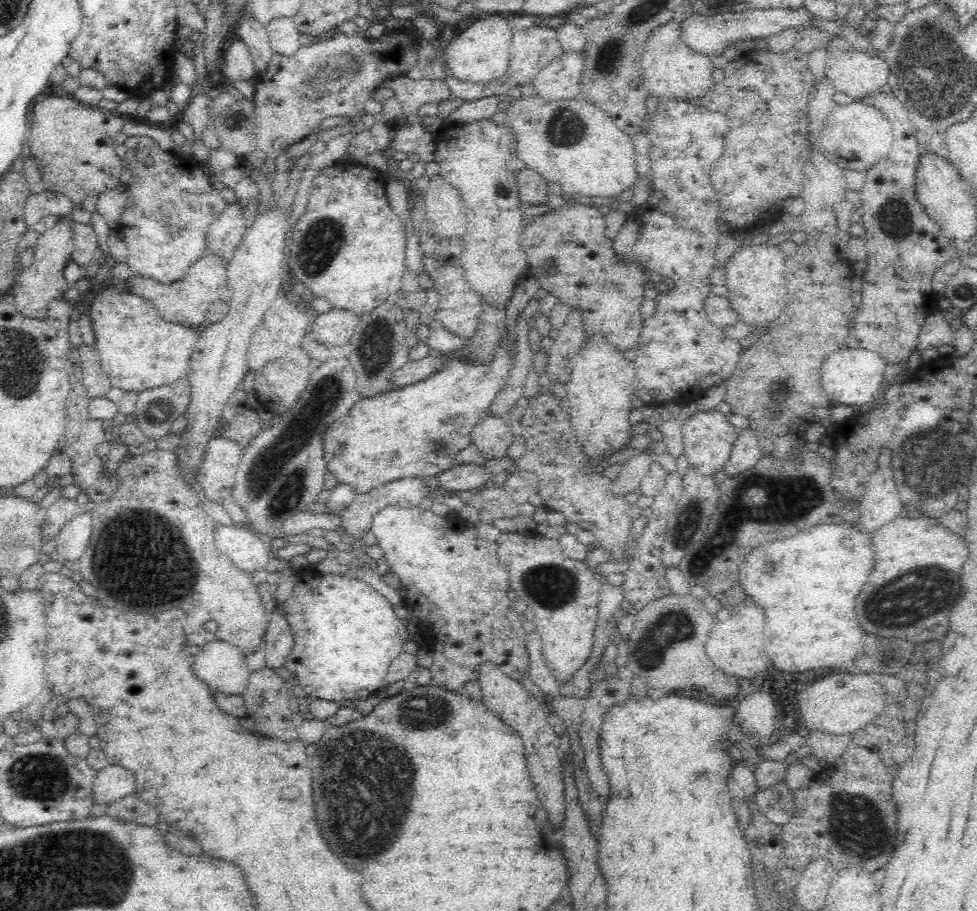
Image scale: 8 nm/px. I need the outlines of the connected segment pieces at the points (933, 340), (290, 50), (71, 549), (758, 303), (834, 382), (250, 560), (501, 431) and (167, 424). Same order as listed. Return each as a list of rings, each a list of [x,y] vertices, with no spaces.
[[[936,310],[925,318],[917,341],[917,349],[920,353],[933,347],[952,346],[952,342],[952,328],[944,319],[943,311]]]
[[[276,16],[266,24],[272,50],[282,56],[292,56],[301,46],[301,32],[296,28],[292,16]]]
[[[80,510],[57,534],[55,556],[61,561],[77,562],[87,549],[92,531],[91,513]]]
[[[771,242],[742,246],[742,250],[733,252],[723,268],[725,273],[727,297],[740,320],[755,326],[756,332],[775,322],[786,306],[785,256],[778,245]]]
[[[866,349],[838,350],[830,354],[822,364],[822,386],[833,404],[862,406],[872,402],[882,393],[887,362],[876,352]]]
[[[241,524],[218,526],[214,538],[218,550],[249,574],[264,569],[268,558],[275,553],[266,538]]]
[[[485,414],[473,426],[471,441],[477,445],[487,459],[507,456],[506,450],[515,440],[509,422],[506,415]]]
[[[186,377],[137,392],[135,409],[131,419],[152,440],[170,433],[172,424],[185,414],[191,401],[191,386]]]

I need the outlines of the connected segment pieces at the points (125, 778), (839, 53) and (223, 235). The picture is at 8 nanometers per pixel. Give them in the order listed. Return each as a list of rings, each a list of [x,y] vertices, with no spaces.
[[[108,764],[96,771],[93,784],[95,804],[110,804],[114,800],[134,793],[136,788],[133,772],[118,764]]]
[[[844,38],[830,40],[827,49],[827,59],[825,62],[825,76],[838,92],[846,92],[850,98],[864,98],[868,96],[868,90],[876,90],[876,86],[884,86],[890,76],[890,67],[885,59],[872,50],[865,52],[857,45],[848,43]]]
[[[237,201],[227,204],[223,214],[208,228],[206,251],[220,255],[226,263],[233,260],[244,232],[248,230],[243,213]]]

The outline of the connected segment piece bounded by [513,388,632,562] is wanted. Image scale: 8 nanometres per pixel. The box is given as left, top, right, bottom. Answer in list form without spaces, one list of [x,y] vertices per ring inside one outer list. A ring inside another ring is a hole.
[[[540,388],[530,397],[520,420],[525,450],[513,461],[521,474],[539,481],[539,495],[546,510],[561,512],[569,523],[590,522],[599,546],[611,552],[615,562],[629,560],[630,556],[624,555],[624,546],[629,544],[632,524],[630,504],[626,494],[612,493],[614,480],[591,471],[600,464],[600,460],[590,458],[583,451],[570,423],[569,410],[566,398],[557,397],[552,389]]]

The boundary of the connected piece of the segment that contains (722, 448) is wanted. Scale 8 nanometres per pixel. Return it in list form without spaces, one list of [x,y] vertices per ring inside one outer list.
[[[698,410],[684,421],[683,427],[684,452],[686,458],[700,474],[713,476],[717,470],[723,468],[730,458],[734,440],[738,436],[739,429],[726,419],[726,415],[711,410]]]

